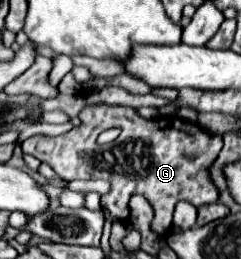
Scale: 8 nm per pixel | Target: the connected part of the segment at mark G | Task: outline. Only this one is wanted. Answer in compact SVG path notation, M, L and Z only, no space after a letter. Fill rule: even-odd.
M92 105L80 111L82 125L60 137L30 137L22 141L22 151L48 163L54 173L66 181L72 179L104 179L110 183L110 193L100 201L102 209L116 221L130 221L128 201L132 195L144 195L152 209L152 231L160 237L172 231L172 211L178 201L188 201L194 207L216 203L218 191L210 179L210 167L222 149L222 135L210 135L198 123L180 117L142 119L132 107ZM112 127L120 127L114 143L98 147L96 137Z

